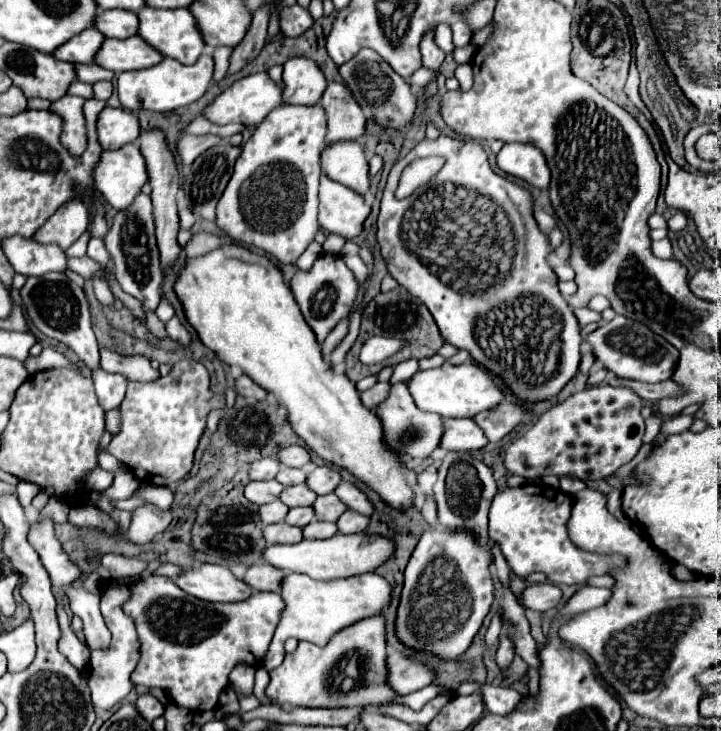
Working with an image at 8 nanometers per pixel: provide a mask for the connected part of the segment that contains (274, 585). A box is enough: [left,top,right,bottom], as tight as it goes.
[244,564,284,594]

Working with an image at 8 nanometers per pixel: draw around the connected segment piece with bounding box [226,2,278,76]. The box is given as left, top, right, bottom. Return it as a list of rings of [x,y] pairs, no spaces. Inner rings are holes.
[[[274,2],[274,4],[270,4],[270,6],[262,6],[260,10],[254,12],[250,32],[246,34],[246,38],[242,40],[242,44],[238,44],[238,46],[232,50],[232,54],[230,54],[230,66],[228,66],[226,76],[236,74],[238,70],[242,70],[248,62],[252,62],[252,60],[260,54],[260,48],[262,48],[264,42],[266,42],[268,16],[270,16],[272,6],[276,6],[276,4],[278,4],[278,2]]]

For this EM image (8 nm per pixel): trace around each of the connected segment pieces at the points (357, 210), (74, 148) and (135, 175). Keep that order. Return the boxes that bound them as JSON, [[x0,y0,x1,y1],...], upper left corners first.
[[318,176,372,240],[50,96,88,156],[94,144,148,210]]

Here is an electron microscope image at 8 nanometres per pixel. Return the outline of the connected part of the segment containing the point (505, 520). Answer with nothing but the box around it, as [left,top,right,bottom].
[488,484,624,586]

